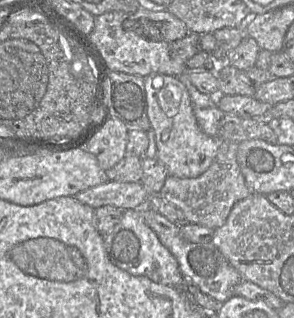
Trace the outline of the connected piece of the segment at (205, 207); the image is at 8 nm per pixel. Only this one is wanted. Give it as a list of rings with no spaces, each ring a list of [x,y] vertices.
[[[221,140],[212,164],[204,173],[196,178],[179,178],[169,175],[158,195],[181,209],[188,223],[212,229],[223,226],[233,206],[252,194],[237,162],[238,144]]]

